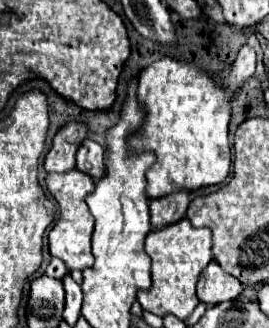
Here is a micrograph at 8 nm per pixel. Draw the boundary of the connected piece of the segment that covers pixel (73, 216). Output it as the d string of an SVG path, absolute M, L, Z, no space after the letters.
M73 169L67 173L49 173L47 179L47 189L59 203L59 219L55 221L53 229L49 231L49 251L53 257L63 259L69 271L73 269L87 269L93 265L93 253L91 253L91 235L93 235L93 225L95 219L91 217L91 211L85 203L85 197L93 191L95 181L91 175L83 175L83 171Z

